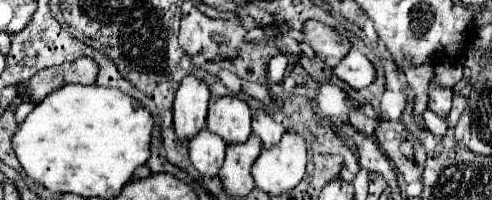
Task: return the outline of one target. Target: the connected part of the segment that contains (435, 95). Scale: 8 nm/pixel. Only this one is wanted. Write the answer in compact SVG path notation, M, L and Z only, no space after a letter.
M435 84L429 86L429 110L437 112L439 116L447 116L449 110L451 110L451 98L453 98L453 92L451 90L443 90Z

